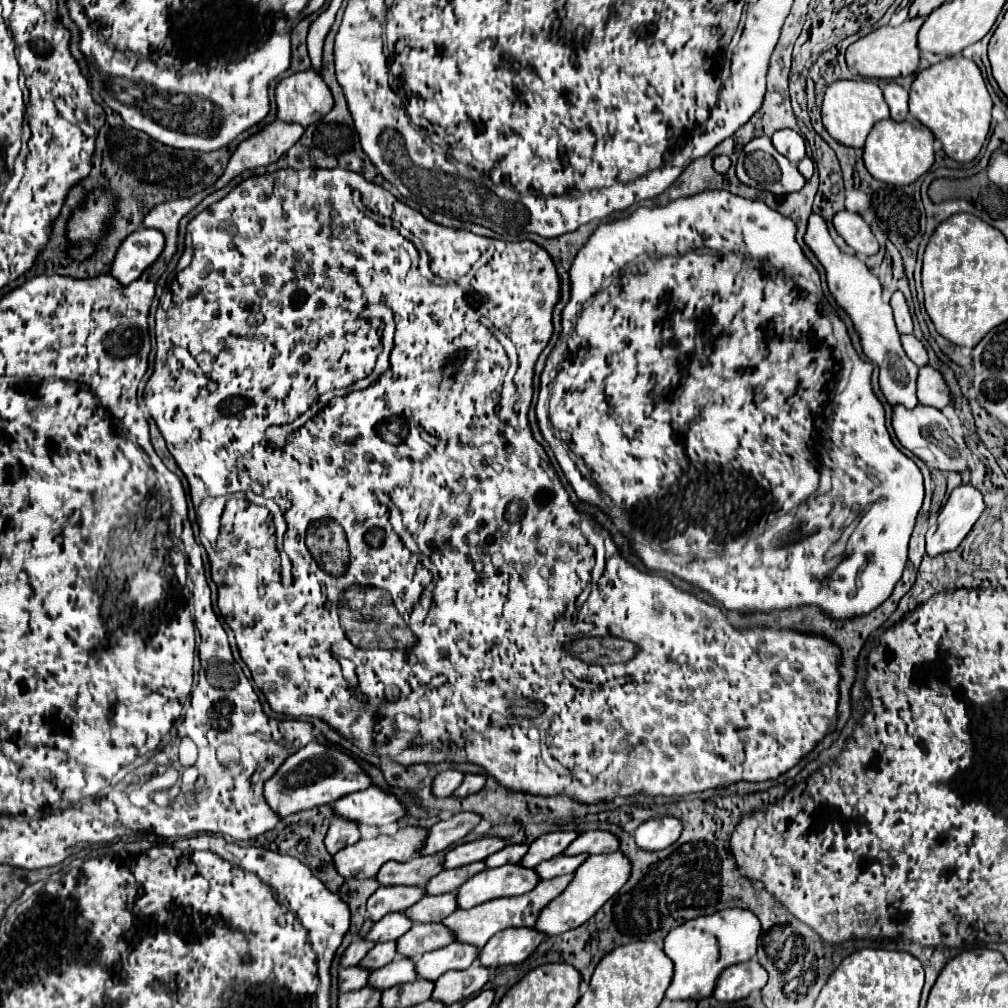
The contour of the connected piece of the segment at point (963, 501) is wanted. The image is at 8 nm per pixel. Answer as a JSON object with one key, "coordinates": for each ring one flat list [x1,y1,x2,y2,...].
{"coordinates":[[956,487,942,507,936,527,930,527,926,533,926,553,936,557,940,553,954,551,978,521,984,507,982,493,976,487]]}

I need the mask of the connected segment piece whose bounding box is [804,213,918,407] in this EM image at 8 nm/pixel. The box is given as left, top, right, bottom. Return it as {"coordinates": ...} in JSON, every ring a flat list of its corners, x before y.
{"coordinates":[[816,213,808,219,808,229,804,235,804,243,810,247,810,251,816,255,820,265,826,271,826,283,836,299,836,303,848,313,848,317,854,323,854,329,860,337,864,355,878,363,880,367,880,389,888,403,896,405,902,403,904,407,916,407,916,371,918,367,906,357,904,349,900,347,900,335,892,319,892,307,882,301,882,287,880,281,870,273,870,269,858,261,854,255,844,255,834,245,828,227,824,225,824,219]]}

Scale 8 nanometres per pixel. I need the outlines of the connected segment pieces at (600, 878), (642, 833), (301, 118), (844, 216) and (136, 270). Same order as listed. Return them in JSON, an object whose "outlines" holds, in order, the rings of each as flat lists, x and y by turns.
{"outlines":[[[618,851,612,853,612,855,592,855,592,857,588,857,574,871,574,877,568,883,568,887,556,899,552,899,552,903,548,903,540,911,534,929,544,933,546,937,554,937,554,935,560,935,568,929,580,927,628,881,628,871,630,871,630,863]],[[674,817,648,819,634,831,634,841,638,849,644,851,662,851,670,847,682,833,680,821]],[[312,69,284,77,276,85,276,117,280,121,300,123,302,127,306,127,306,125,314,123,316,119,322,119,332,109,332,105,334,105,334,99,332,99,328,85]],[[838,211,832,219,836,233,846,241,848,247,852,247,858,255,876,255,878,253,878,241,872,235,870,227,858,213,850,211]],[[136,229,118,247,110,265,110,275,120,283,128,285,136,281,144,269,148,269,160,251,164,249,164,235,156,229]]]}

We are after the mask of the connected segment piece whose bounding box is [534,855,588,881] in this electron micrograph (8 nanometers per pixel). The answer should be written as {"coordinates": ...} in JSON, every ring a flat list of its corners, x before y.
{"coordinates":[[556,855,556,857,552,857,552,859,548,859,548,861,540,863,540,865,536,865,534,871,538,873,538,877,540,877,542,881,546,881,546,879,554,879,554,877,572,873,572,871,584,861,584,857,588,857,588,855,574,855,574,857]]}

